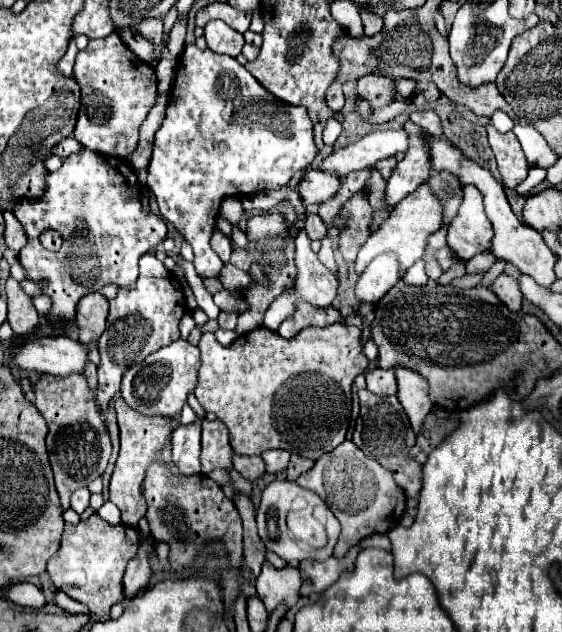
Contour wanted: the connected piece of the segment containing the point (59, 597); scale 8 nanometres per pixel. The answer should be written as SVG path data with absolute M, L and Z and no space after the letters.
M57 591L57 595L55 595L55 603L57 603L61 609L69 611L69 613L85 613L85 615L89 615L89 609L87 609L85 605L75 603L75 601L73 601L71 597L67 597L65 593L59 593L59 591Z

